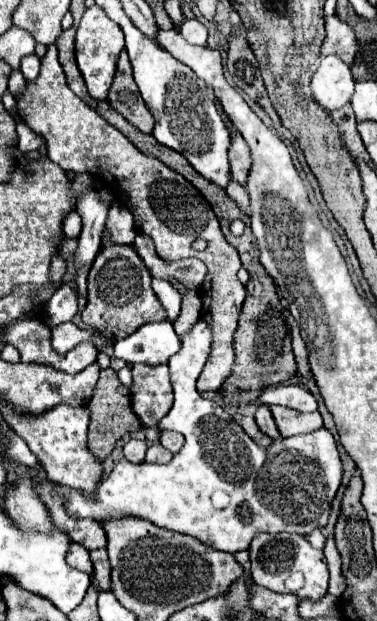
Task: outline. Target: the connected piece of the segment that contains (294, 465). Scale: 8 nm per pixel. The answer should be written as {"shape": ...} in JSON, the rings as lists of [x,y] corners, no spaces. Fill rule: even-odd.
{"shape":[[[196,322],[196,326],[182,336],[182,346],[168,362],[170,378],[174,388],[174,404],[170,412],[160,420],[162,430],[180,432],[186,442],[178,454],[170,460],[170,464],[156,466],[156,464],[134,464],[126,458],[120,460],[108,478],[98,482],[94,496],[84,496],[82,490],[70,486],[54,488],[56,496],[66,500],[66,512],[74,518],[94,518],[98,522],[104,520],[120,520],[126,516],[148,520],[160,528],[176,530],[188,536],[198,538],[202,544],[210,548],[218,548],[222,552],[240,552],[248,550],[252,538],[260,532],[296,532],[296,534],[310,534],[314,528],[322,528],[328,520],[332,498],[342,480],[342,462],[336,450],[336,440],[326,428],[318,428],[308,434],[298,434],[290,438],[282,438],[272,442],[268,448],[260,448],[236,422],[234,418],[218,406],[214,400],[202,398],[196,390],[196,378],[204,360],[210,352],[210,328]]]}

